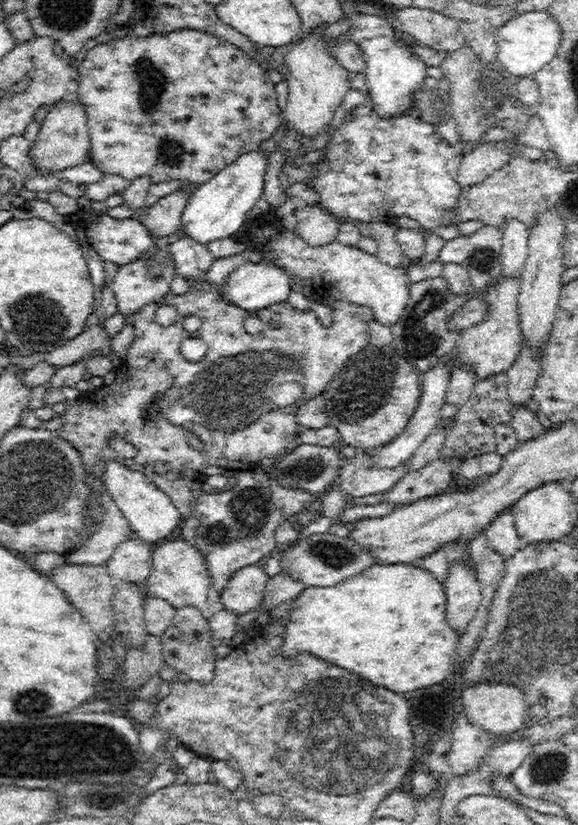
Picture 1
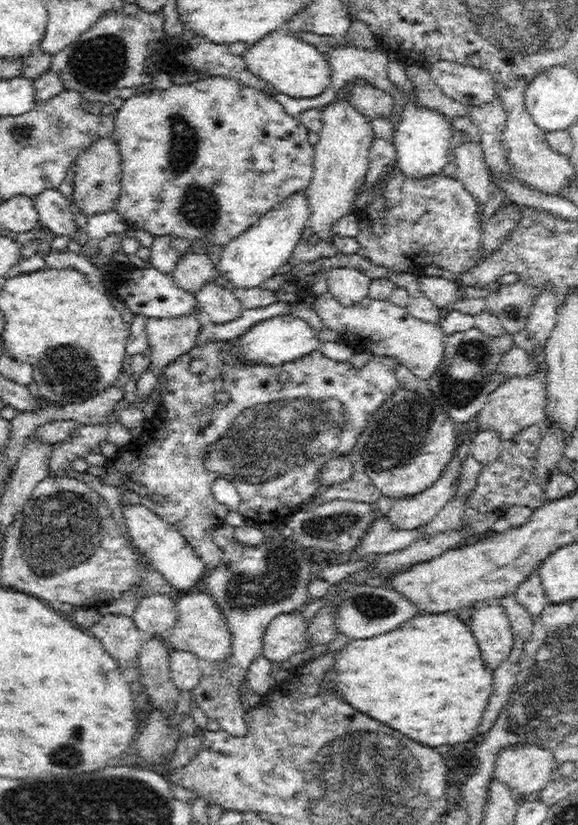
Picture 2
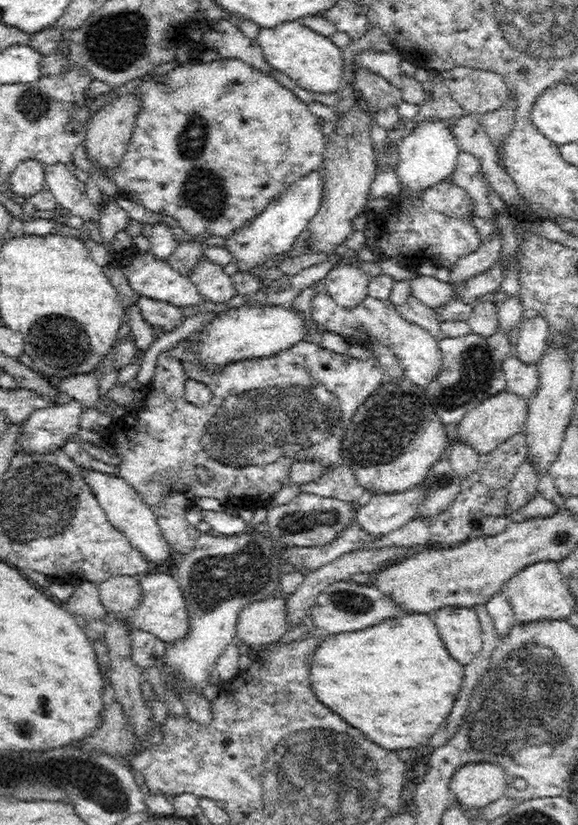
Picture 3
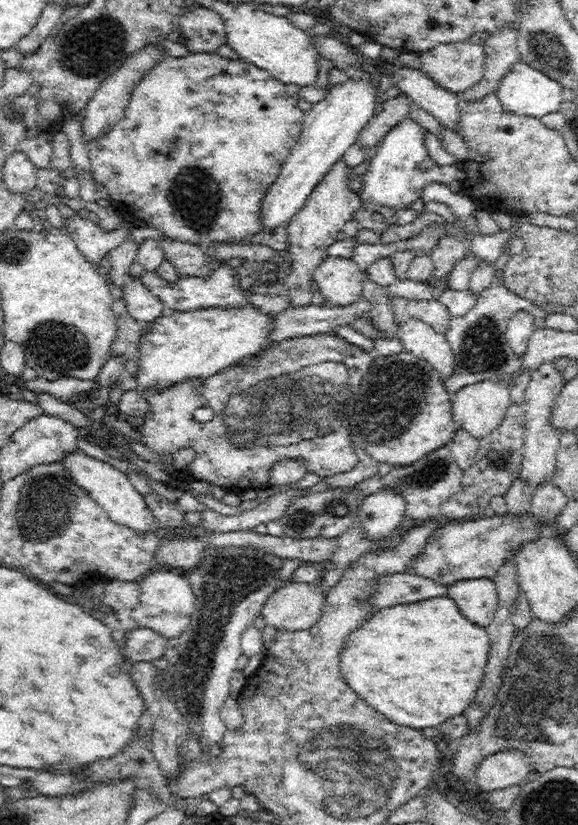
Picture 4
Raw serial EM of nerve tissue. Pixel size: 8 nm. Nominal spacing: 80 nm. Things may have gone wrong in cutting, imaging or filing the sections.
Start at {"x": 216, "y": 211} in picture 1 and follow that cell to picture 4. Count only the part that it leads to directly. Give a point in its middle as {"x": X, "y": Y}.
{"x": 330, "y": 128}

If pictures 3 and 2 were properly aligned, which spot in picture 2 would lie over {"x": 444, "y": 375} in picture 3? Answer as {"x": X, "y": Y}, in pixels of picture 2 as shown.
{"x": 456, "y": 372}

